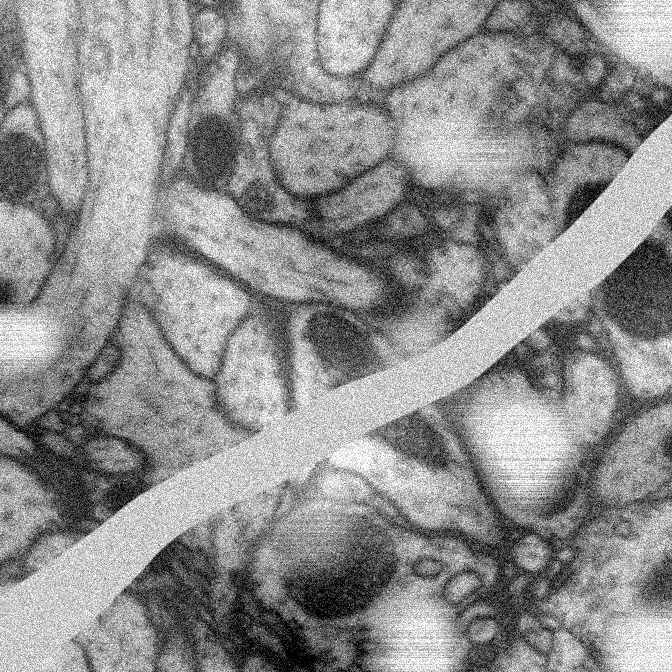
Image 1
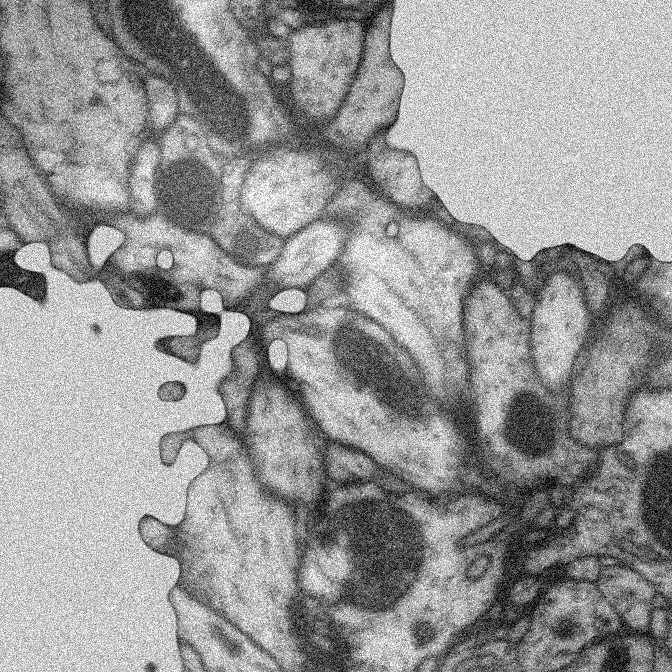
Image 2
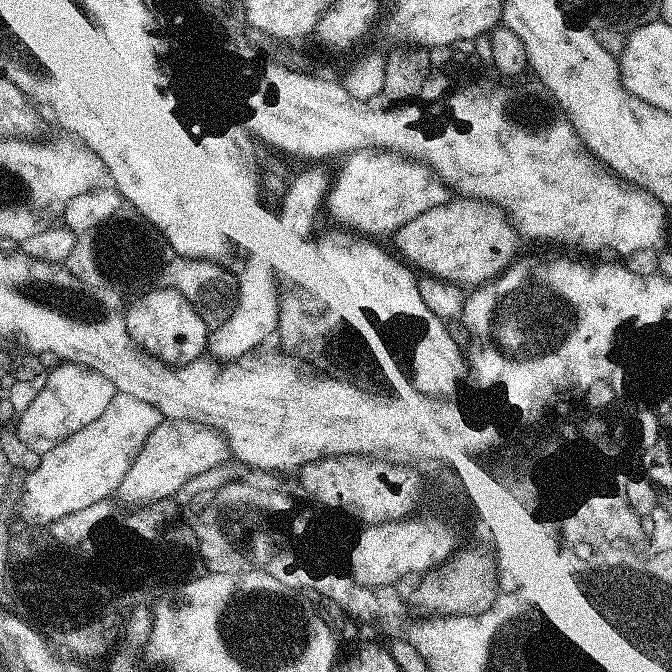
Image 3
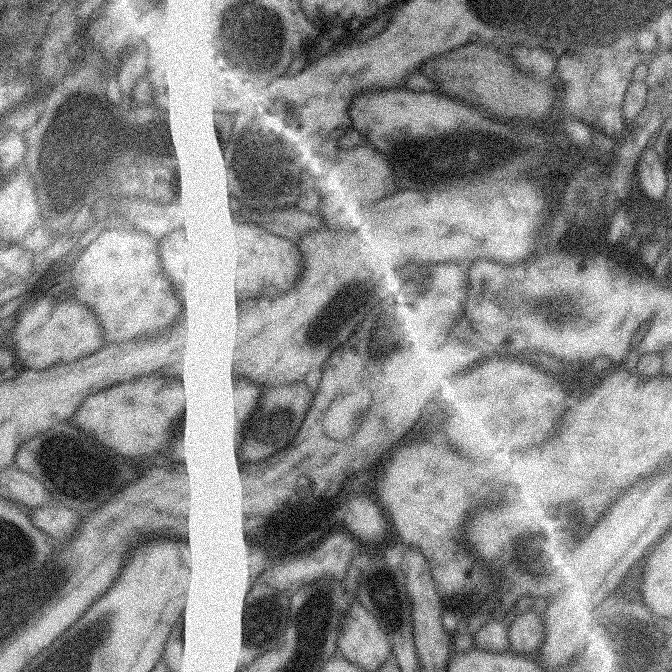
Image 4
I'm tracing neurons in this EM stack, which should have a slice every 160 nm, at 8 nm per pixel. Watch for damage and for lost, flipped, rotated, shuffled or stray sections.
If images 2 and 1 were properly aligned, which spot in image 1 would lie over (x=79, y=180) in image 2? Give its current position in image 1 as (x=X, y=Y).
(x=116, y=89)

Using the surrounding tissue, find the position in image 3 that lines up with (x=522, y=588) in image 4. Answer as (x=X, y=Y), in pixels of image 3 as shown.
(x=511, y=80)

